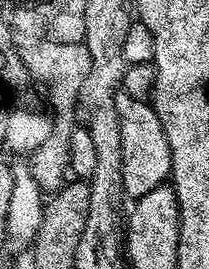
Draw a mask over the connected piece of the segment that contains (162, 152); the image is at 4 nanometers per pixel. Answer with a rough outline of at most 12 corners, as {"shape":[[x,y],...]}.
{"shape":[[114,96],[122,189],[131,200],[171,178],[164,125],[147,100]]}

